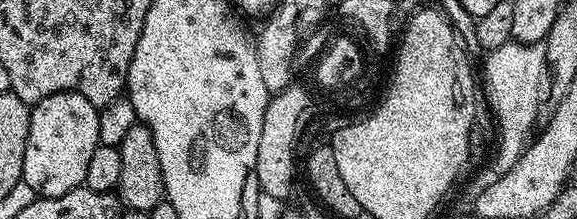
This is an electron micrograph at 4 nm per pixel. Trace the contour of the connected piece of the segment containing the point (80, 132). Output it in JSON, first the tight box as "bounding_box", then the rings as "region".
{"bounding_box":[22,93,100,197],"region":[[[77,93],[46,95],[31,106],[30,135],[26,135],[26,159],[22,159],[22,180],[34,187],[37,197],[57,197],[81,188],[86,179],[90,155],[100,146],[98,109]]]}

